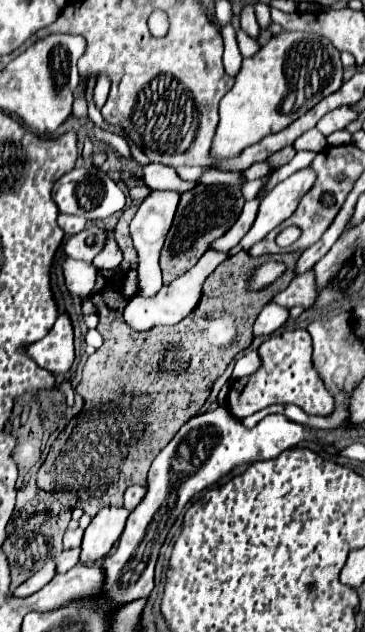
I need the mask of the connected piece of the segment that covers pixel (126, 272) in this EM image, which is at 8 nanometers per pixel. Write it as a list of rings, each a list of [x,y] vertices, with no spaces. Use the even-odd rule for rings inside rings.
[[[127,207],[113,231],[123,251],[123,263],[117,269],[98,270],[96,286],[89,295],[99,309],[101,321],[97,331],[103,335],[103,345],[87,359],[81,383],[75,387],[85,399],[83,411],[75,415],[55,439],[37,473],[37,489],[55,489],[57,479],[65,479],[65,487],[59,489],[59,493],[63,493],[59,499],[61,505],[71,509],[79,505],[91,517],[103,507],[123,507],[123,493],[129,485],[147,485],[147,471],[157,453],[175,437],[185,421],[199,413],[209,397],[205,391],[211,391],[215,379],[223,375],[231,359],[251,345],[251,331],[259,311],[275,293],[291,283],[295,263],[301,255],[301,251],[295,251],[253,259],[249,253],[239,251],[227,257],[205,279],[197,307],[177,325],[145,331],[149,339],[143,341],[139,337],[141,333],[129,329],[121,319],[125,303],[139,292],[137,253],[133,251],[127,231],[127,221],[133,219],[135,209],[137,207]],[[267,261],[285,263],[285,273],[269,287],[249,291],[253,271]],[[183,349],[189,357],[179,357]]]

